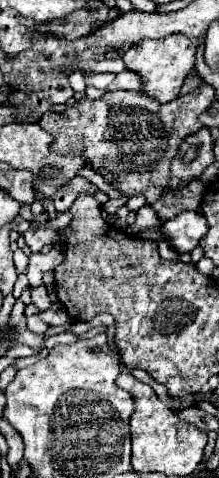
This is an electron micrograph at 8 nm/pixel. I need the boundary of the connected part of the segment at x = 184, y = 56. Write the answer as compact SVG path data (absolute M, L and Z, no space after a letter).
M167 36L163 40L143 40L139 46L131 46L127 54L123 56L123 62L127 70L137 72L141 78L139 92L145 92L149 98L155 98L157 102L165 104L179 96L181 86L195 66L195 50L197 50L197 38L191 40L187 36Z

